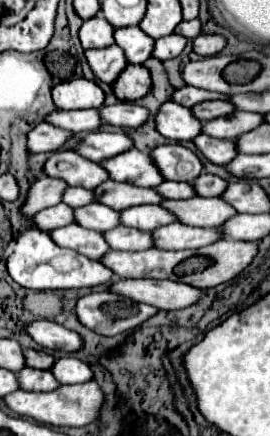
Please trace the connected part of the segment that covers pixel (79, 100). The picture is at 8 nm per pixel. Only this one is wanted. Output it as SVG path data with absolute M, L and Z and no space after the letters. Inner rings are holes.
M71 79L53 87L53 103L57 109L91 109L101 107L105 101L103 89L89 79Z

